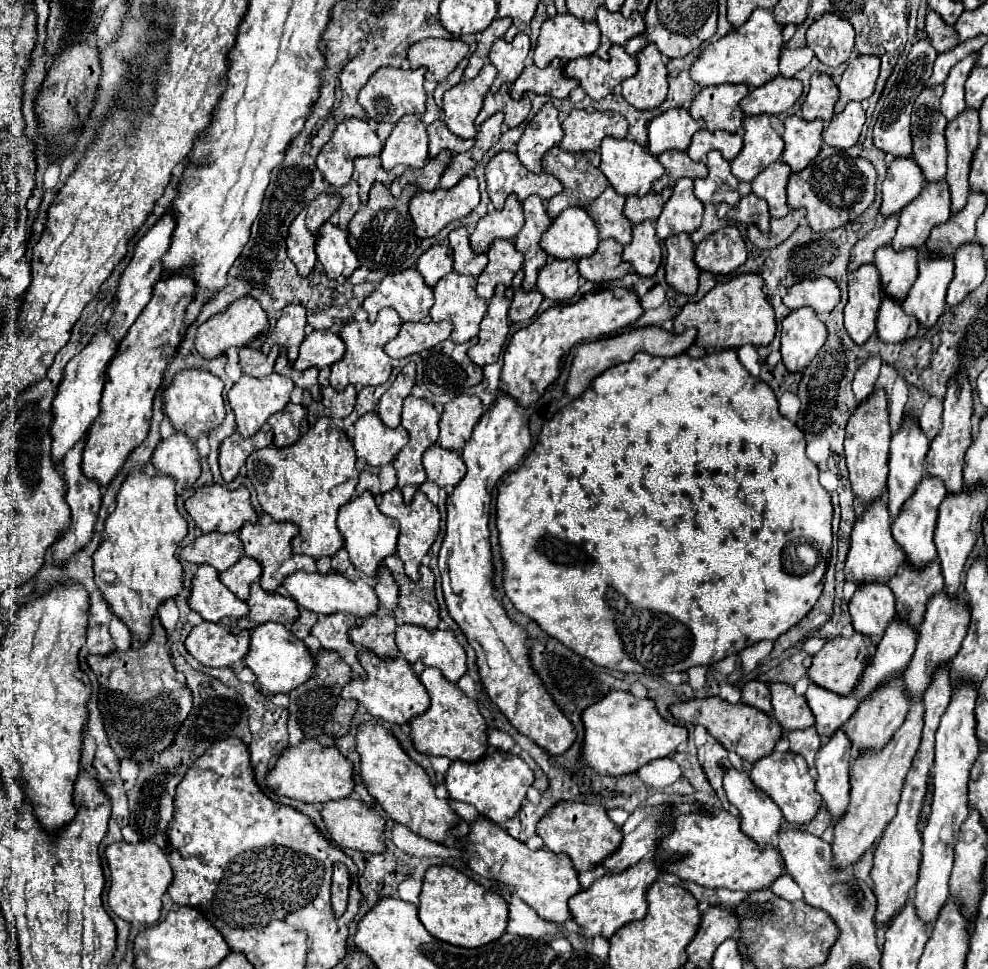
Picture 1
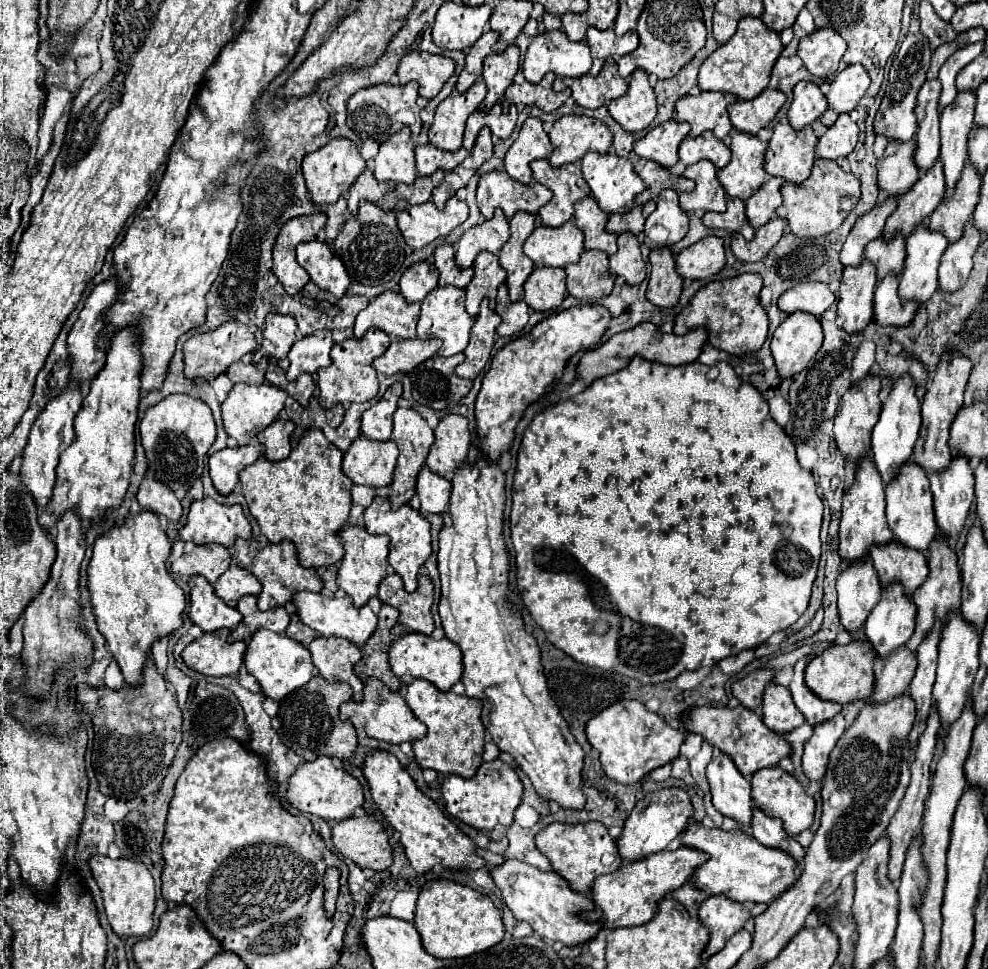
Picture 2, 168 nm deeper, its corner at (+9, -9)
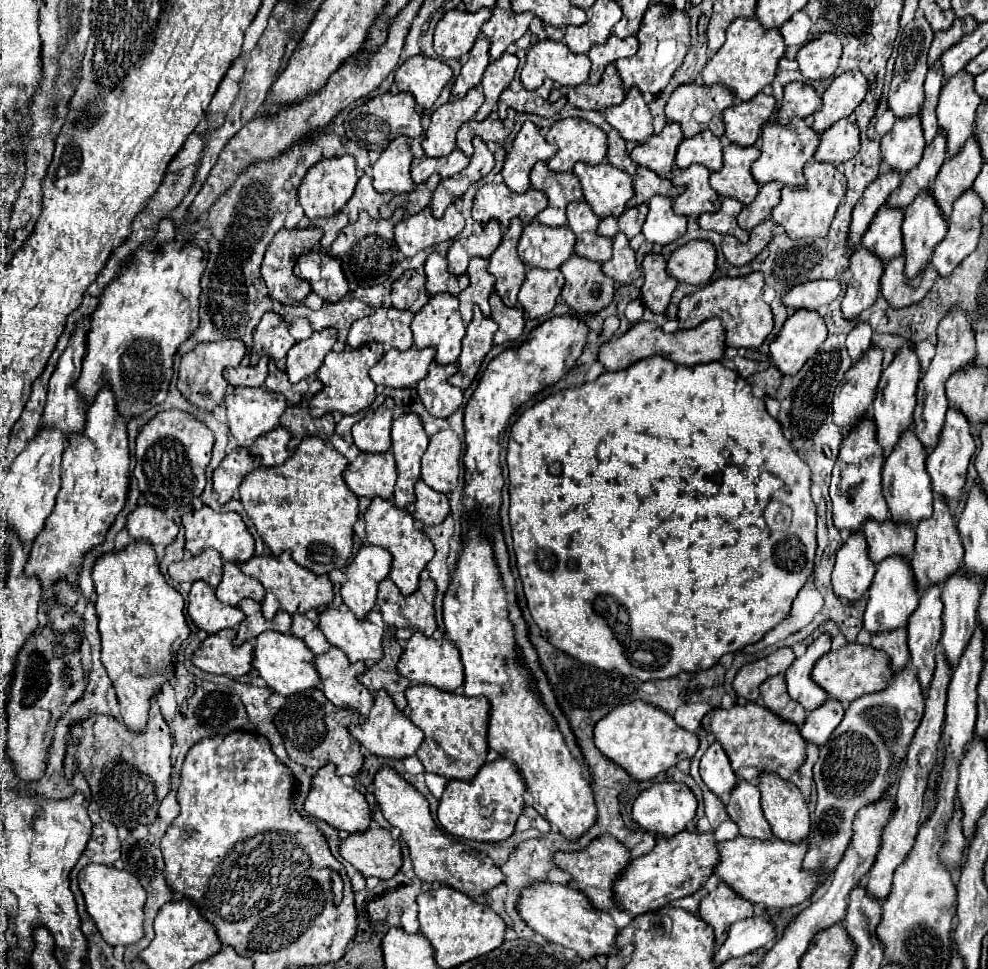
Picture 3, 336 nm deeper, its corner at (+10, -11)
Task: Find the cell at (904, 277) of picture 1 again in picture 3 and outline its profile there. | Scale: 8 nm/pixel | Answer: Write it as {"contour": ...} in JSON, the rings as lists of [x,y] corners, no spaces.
{"contour":[[[881,207],[877,219],[869,225],[869,231],[863,235],[861,245],[875,253],[883,261],[891,261],[903,255],[903,211]]]}

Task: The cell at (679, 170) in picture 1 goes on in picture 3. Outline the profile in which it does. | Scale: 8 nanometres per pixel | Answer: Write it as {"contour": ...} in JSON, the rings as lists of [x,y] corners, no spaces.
{"contour":[[[639,167],[635,175],[635,195],[629,199],[627,207],[637,207],[641,203],[647,203],[653,195],[667,195],[671,199],[679,197],[685,187],[673,185],[669,179],[659,177],[655,171],[649,171],[647,167]]]}

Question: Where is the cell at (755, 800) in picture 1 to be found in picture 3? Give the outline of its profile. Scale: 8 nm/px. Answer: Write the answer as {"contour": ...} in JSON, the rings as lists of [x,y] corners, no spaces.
{"contour":[[[713,743],[707,753],[701,759],[701,767],[699,767],[701,779],[705,781],[705,785],[717,795],[729,795],[735,785],[737,785],[737,775],[731,769],[731,763],[727,759],[727,753],[723,751],[723,747],[719,743]]]}

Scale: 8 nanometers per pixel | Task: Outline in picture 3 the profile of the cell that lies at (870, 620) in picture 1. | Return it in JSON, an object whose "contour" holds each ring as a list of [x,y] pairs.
{"contour":[[[863,533],[849,535],[847,543],[837,551],[831,585],[837,597],[855,603],[863,599],[875,577],[875,563],[867,557],[867,543]]]}

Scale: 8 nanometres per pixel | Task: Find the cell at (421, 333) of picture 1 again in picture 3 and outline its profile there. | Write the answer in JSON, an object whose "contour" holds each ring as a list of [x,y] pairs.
{"contour":[[[411,347],[407,351],[389,349],[379,363],[375,363],[369,371],[371,379],[377,385],[385,387],[413,387],[421,377],[427,375],[427,367],[435,359],[435,347],[417,349]]]}

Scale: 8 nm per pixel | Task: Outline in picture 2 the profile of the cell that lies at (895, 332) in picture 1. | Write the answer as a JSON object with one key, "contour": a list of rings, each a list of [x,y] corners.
{"contour":[[[888,273],[876,287],[874,317],[878,325],[908,325],[920,305],[916,301],[902,301],[898,295],[898,275]]]}

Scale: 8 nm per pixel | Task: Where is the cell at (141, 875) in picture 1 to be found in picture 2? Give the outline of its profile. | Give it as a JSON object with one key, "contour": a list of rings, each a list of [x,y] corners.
{"contour":[[[94,855],[90,859],[90,869],[92,869],[92,875],[94,875],[100,891],[102,891],[106,917],[108,917],[112,931],[118,937],[148,935],[152,929],[152,913],[154,913],[154,901],[156,901],[154,879],[152,879],[150,871],[138,861],[110,859],[106,855]]]}

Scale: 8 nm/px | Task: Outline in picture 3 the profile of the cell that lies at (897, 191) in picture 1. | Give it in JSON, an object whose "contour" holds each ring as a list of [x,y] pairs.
{"contour":[[[897,119],[893,129],[881,139],[881,157],[891,171],[905,175],[923,157],[925,141],[921,119]]]}

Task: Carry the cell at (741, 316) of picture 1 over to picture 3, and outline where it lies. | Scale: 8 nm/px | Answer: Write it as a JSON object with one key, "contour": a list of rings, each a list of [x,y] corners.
{"contour":[[[759,271],[745,277],[721,277],[679,303],[679,329],[693,329],[705,319],[717,317],[725,329],[727,347],[759,349],[767,335],[773,331],[771,307],[763,301],[763,275]]]}

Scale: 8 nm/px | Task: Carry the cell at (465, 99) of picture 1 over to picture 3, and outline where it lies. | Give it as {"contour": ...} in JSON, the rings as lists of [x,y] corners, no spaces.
{"contour":[[[471,89],[463,99],[459,101],[449,101],[445,105],[441,105],[439,109],[433,111],[431,115],[431,125],[429,129],[425,131],[425,141],[423,141],[423,151],[427,157],[443,157],[443,155],[449,155],[453,149],[455,149],[455,135],[459,131],[459,127],[463,123],[467,123],[469,119],[475,117],[475,111],[481,107],[483,103],[483,91],[481,89]]]}

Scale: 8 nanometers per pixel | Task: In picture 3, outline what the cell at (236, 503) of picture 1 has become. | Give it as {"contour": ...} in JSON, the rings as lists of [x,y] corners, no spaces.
{"contour":[[[203,507],[199,511],[189,511],[181,517],[181,523],[185,527],[185,549],[191,551],[191,555],[199,555],[203,549],[211,547],[221,553],[225,561],[247,561],[253,557],[253,537],[247,529],[247,525],[241,521],[241,515],[235,511],[229,513],[217,513],[211,507]]]}

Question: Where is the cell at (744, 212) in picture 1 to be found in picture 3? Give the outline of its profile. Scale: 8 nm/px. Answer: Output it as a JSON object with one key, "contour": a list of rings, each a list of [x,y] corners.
{"contour":[[[723,199],[721,209],[717,213],[699,215],[699,227],[717,231],[717,233],[735,235],[741,243],[745,243],[749,239],[749,233],[737,225],[737,215],[741,209],[743,209],[743,205],[737,199]]]}

